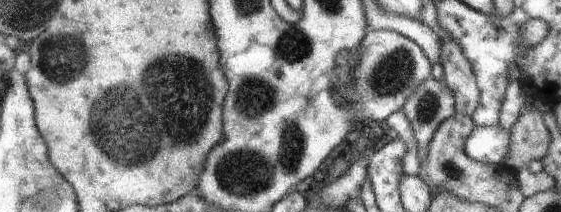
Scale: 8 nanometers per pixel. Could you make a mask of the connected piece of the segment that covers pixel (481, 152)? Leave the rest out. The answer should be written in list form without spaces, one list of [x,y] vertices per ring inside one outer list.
[[[474,126],[466,139],[465,153],[476,162],[499,165],[506,160],[509,134],[500,126]]]

